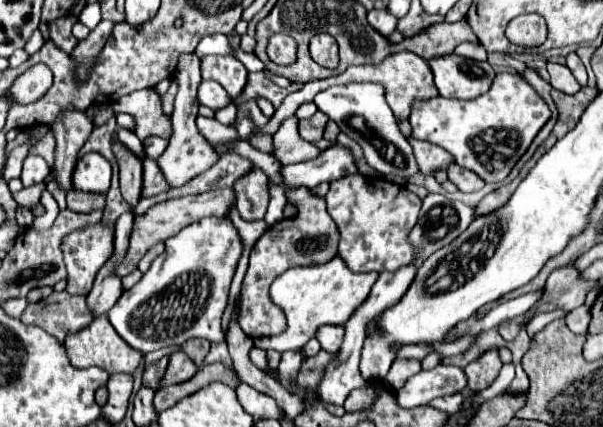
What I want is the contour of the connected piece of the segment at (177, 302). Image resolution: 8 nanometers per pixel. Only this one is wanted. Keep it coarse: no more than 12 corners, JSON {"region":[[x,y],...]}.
{"region":[[226,218],[166,240],[108,310],[148,354],[224,342],[242,242]]}

